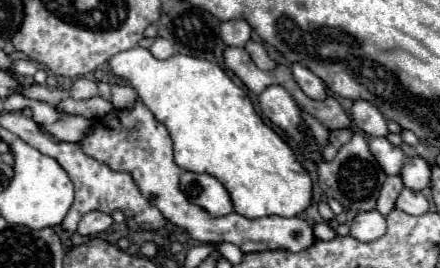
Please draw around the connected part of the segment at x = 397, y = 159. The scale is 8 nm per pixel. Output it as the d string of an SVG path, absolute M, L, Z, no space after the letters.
M369 138L371 144L371 152L373 156L379 160L379 166L383 168L383 172L391 174L399 174L403 164L405 164L405 152L391 144L387 138Z

